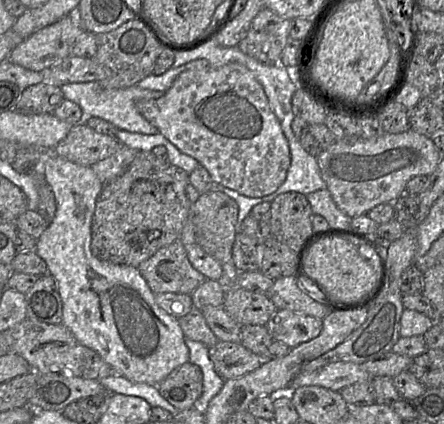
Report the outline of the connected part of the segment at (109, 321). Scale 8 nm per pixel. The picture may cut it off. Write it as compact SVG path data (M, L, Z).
M50 153L44 160L46 182L50 185L57 210L54 219L37 239L36 253L46 262L63 303L62 324L83 346L98 353L115 374L133 383L160 384L175 368L189 361L189 349L178 318L168 314L155 301L155 293L137 267L102 261L91 251L91 228L97 199L104 184L91 166L76 164Z

